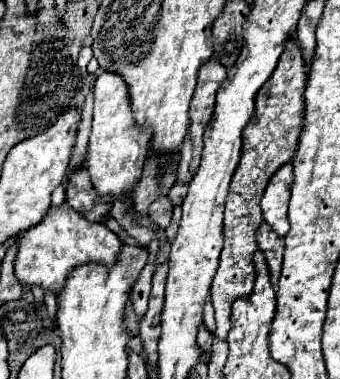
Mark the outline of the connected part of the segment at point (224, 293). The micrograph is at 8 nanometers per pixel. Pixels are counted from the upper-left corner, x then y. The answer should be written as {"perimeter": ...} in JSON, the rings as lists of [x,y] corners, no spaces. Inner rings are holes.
{"perimeter":[[[298,44],[284,50],[276,70],[270,80],[260,88],[256,96],[256,114],[252,122],[244,128],[244,144],[242,144],[242,160],[234,172],[230,182],[230,192],[226,198],[226,214],[224,214],[224,250],[220,256],[220,266],[216,278],[212,282],[212,304],[216,310],[216,338],[226,340],[230,330],[230,306],[236,298],[248,298],[254,290],[254,262],[252,256],[258,250],[256,230],[264,222],[260,198],[272,174],[290,162],[298,150],[298,138],[304,128],[304,90],[306,90],[306,72],[304,60]]]}

